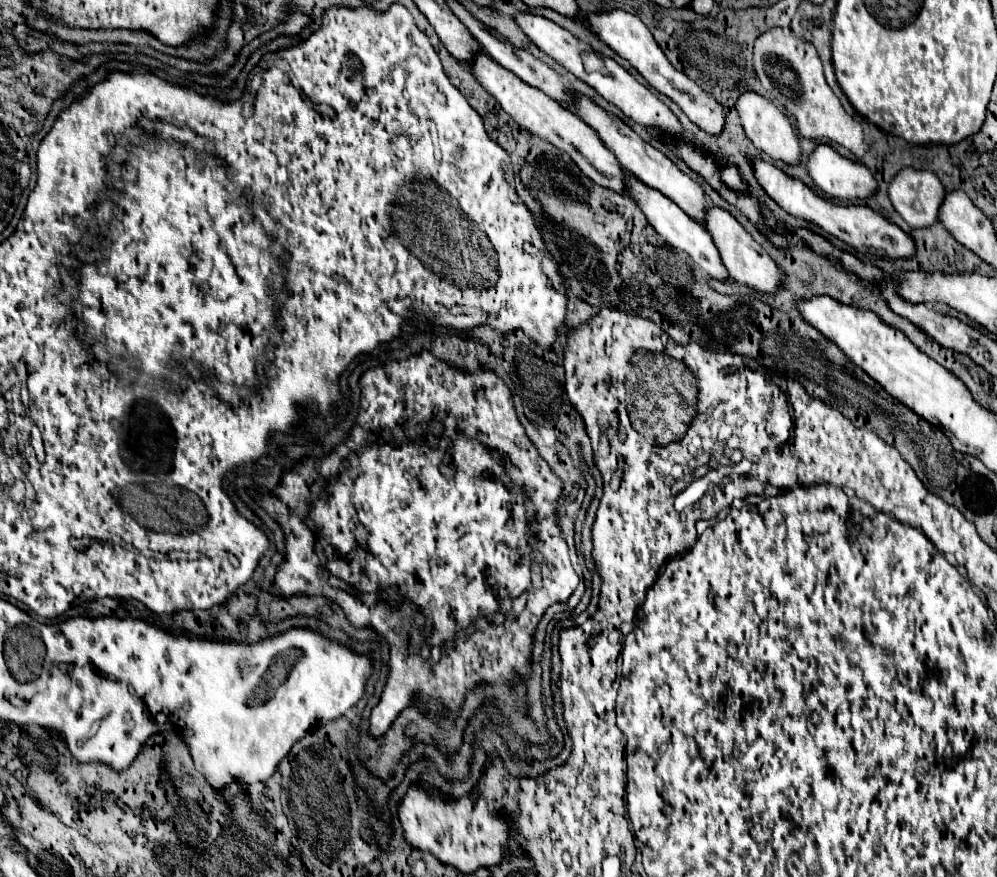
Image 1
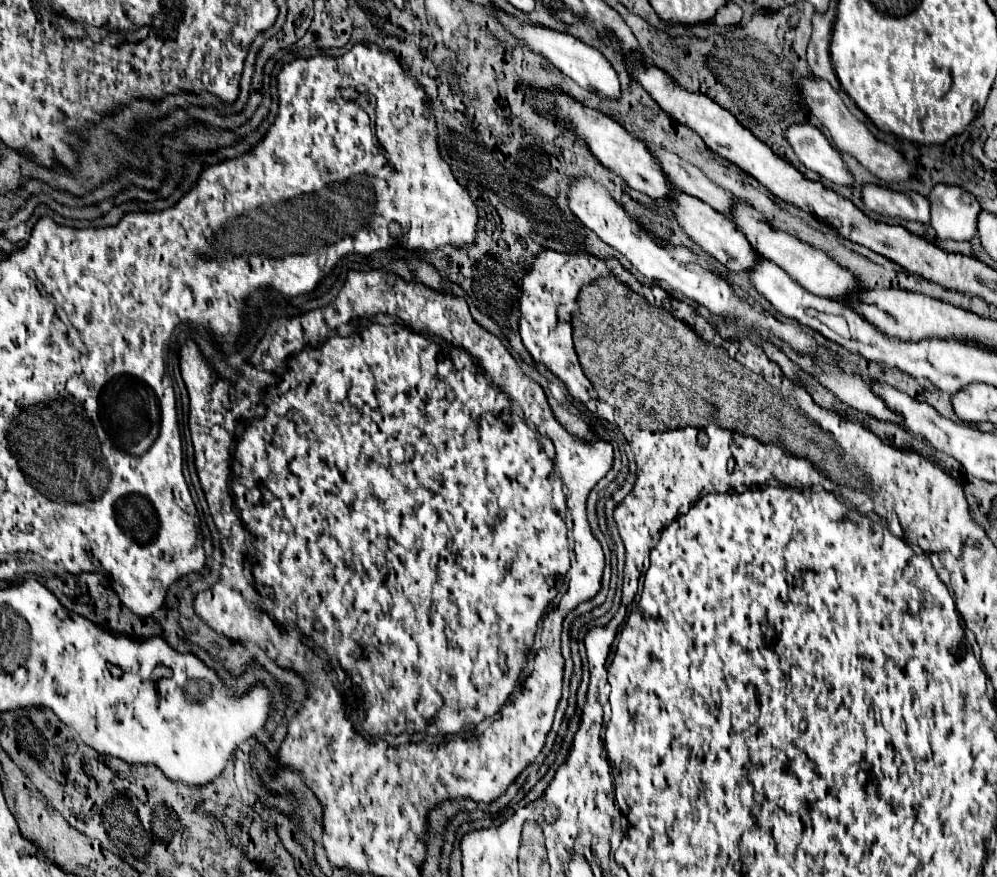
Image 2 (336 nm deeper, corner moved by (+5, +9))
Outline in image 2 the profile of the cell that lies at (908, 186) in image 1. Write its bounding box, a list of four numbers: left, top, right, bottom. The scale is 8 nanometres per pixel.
[929,185,981,241]

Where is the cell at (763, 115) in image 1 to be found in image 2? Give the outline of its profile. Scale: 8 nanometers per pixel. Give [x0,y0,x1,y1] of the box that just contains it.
[785,123,853,185]

